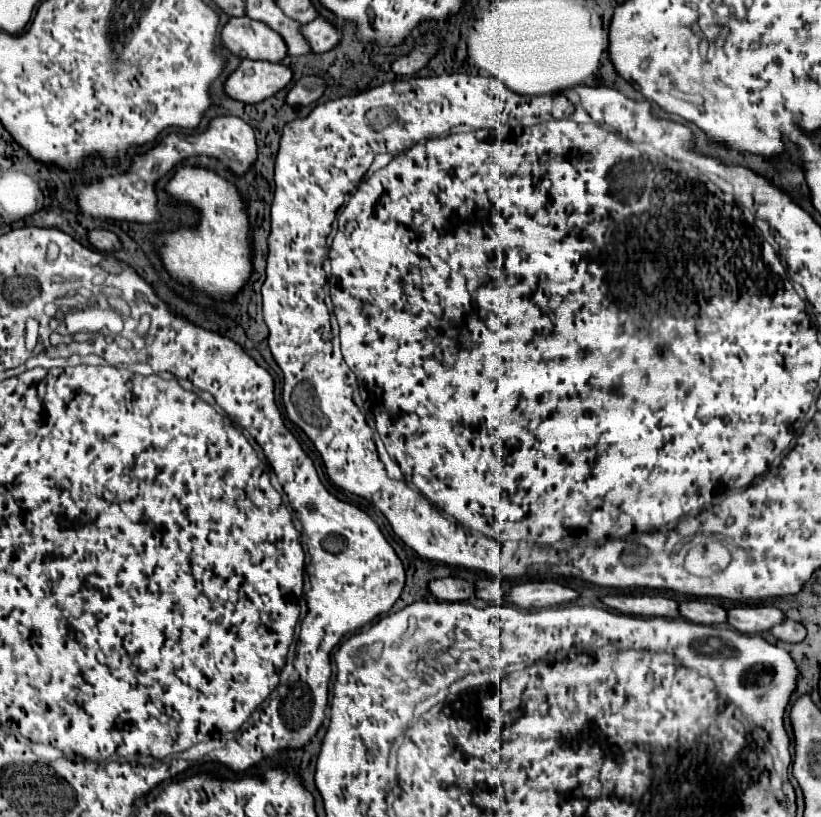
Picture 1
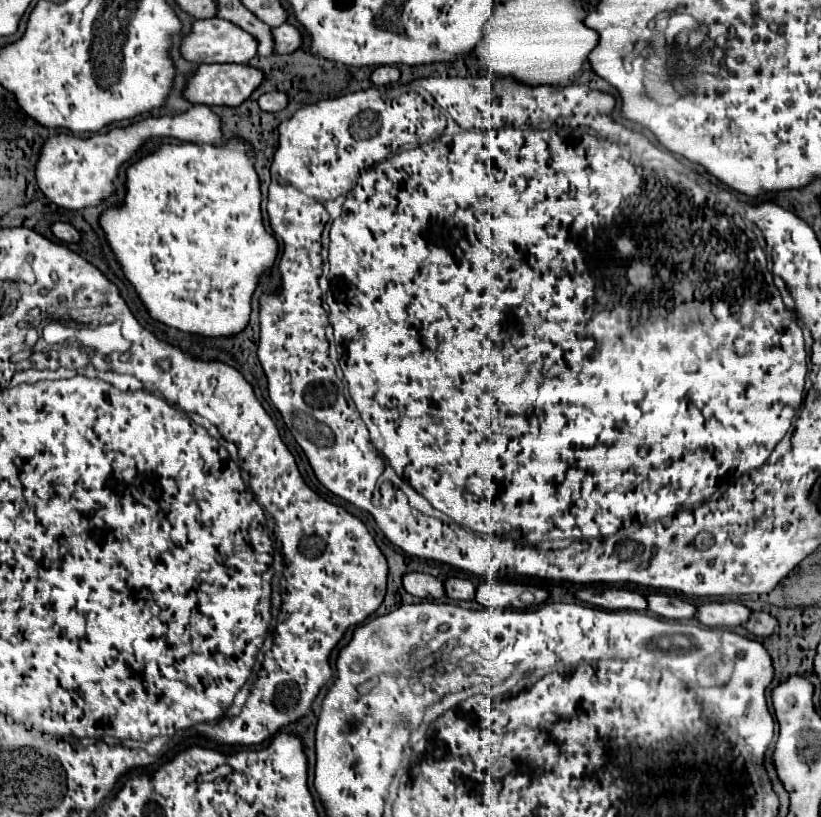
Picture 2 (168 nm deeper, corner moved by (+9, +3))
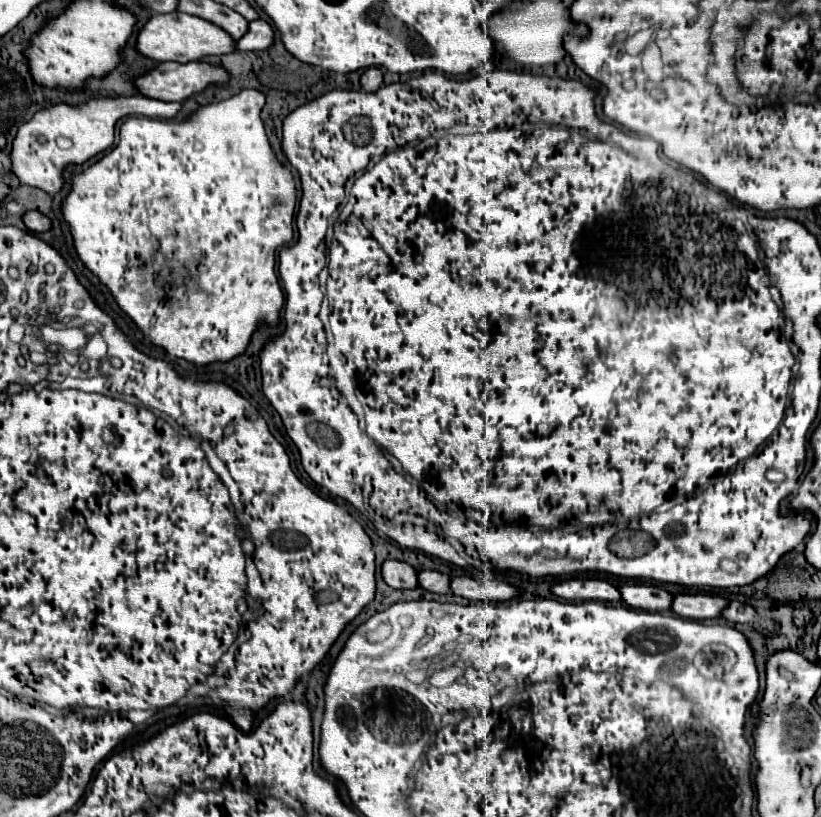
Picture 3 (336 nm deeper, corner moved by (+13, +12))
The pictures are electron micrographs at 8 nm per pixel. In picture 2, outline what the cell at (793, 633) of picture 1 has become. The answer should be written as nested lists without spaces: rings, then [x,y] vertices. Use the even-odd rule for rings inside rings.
[[[752,611],[750,617],[748,617],[748,621],[746,621],[742,627],[744,627],[746,631],[754,633],[754,635],[770,635],[776,625],[778,625],[778,621],[776,621],[772,615]]]

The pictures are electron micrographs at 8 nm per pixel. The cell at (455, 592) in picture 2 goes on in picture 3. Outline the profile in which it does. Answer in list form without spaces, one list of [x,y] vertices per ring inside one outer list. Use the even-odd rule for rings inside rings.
[[[422,570],[418,574],[418,582],[422,588],[436,594],[450,594],[450,576],[436,570]]]

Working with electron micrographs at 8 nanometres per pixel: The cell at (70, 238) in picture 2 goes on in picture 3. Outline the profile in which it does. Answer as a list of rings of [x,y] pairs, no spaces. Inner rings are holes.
[[[36,210],[24,214],[24,224],[32,232],[48,232],[52,228],[52,220],[48,216],[44,216],[42,212],[36,212]]]

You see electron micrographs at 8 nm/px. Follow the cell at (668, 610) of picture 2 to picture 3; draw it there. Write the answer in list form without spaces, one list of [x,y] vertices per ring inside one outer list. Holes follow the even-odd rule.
[[[644,584],[636,586],[622,586],[622,600],[636,610],[648,610],[648,612],[668,612],[670,610],[670,598],[674,598],[664,588],[652,588]]]

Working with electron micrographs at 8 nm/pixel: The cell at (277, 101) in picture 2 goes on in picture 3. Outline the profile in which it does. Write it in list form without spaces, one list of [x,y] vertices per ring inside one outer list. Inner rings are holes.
[[[242,90],[240,94],[222,100],[218,104],[208,104],[202,106],[194,116],[190,116],[186,122],[166,122],[166,120],[152,120],[152,118],[128,118],[120,126],[120,142],[118,146],[106,154],[100,162],[84,170],[82,174],[76,174],[72,178],[72,192],[66,196],[62,212],[66,222],[72,228],[76,252],[80,260],[90,268],[102,284],[108,286],[112,296],[116,298],[118,306],[138,324],[138,328],[156,344],[162,346],[170,356],[184,358],[188,362],[194,362],[198,366],[214,362],[214,360],[230,360],[238,354],[242,354],[250,342],[250,336],[258,322],[268,322],[268,324],[278,324],[278,312],[284,304],[284,294],[278,284],[276,276],[276,250],[290,242],[292,238],[292,214],[294,214],[294,204],[296,204],[296,188],[292,174],[286,166],[282,166],[270,148],[270,142],[264,134],[264,124],[258,120],[258,114],[266,102],[266,96],[260,90]],[[166,262],[180,262],[188,274],[194,278],[194,288],[188,288],[188,284],[178,284],[174,282],[172,288],[168,290],[166,286],[158,284],[160,270],[166,268]]]

